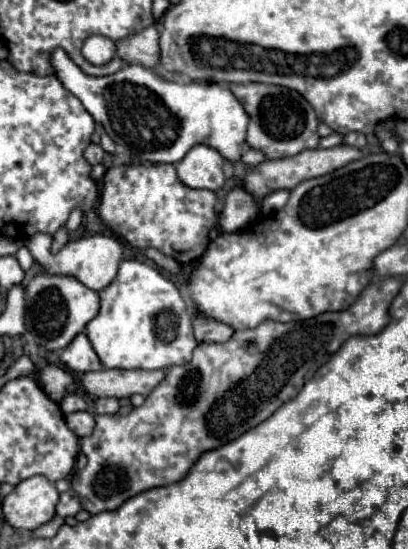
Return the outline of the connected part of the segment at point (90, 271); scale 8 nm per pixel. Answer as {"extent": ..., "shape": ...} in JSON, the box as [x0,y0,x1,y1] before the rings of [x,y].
{"extent":[26,233,123,292],"shape":[[[101,233],[87,234],[80,240],[72,240],[68,242],[58,254],[52,254],[50,252],[50,244],[52,244],[52,238],[50,236],[44,236],[44,234],[36,234],[36,236],[30,236],[26,240],[26,246],[28,250],[32,252],[34,260],[42,266],[42,270],[46,274],[54,274],[54,276],[72,276],[76,280],[80,280],[86,288],[90,290],[96,290],[100,292],[102,288],[106,288],[114,276],[116,276],[116,270],[118,270],[118,264],[123,259],[123,248],[117,238],[112,235],[105,235]]]}

